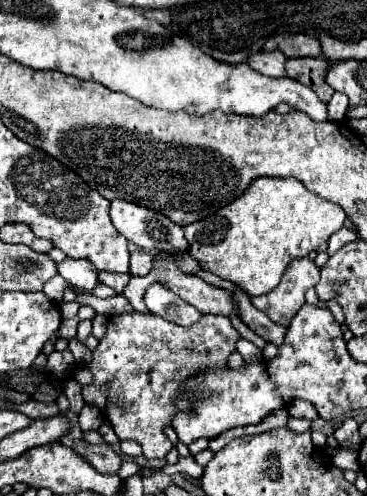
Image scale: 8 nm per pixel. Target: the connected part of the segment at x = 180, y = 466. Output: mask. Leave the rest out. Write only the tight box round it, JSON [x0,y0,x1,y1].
[163,456,203,480]

